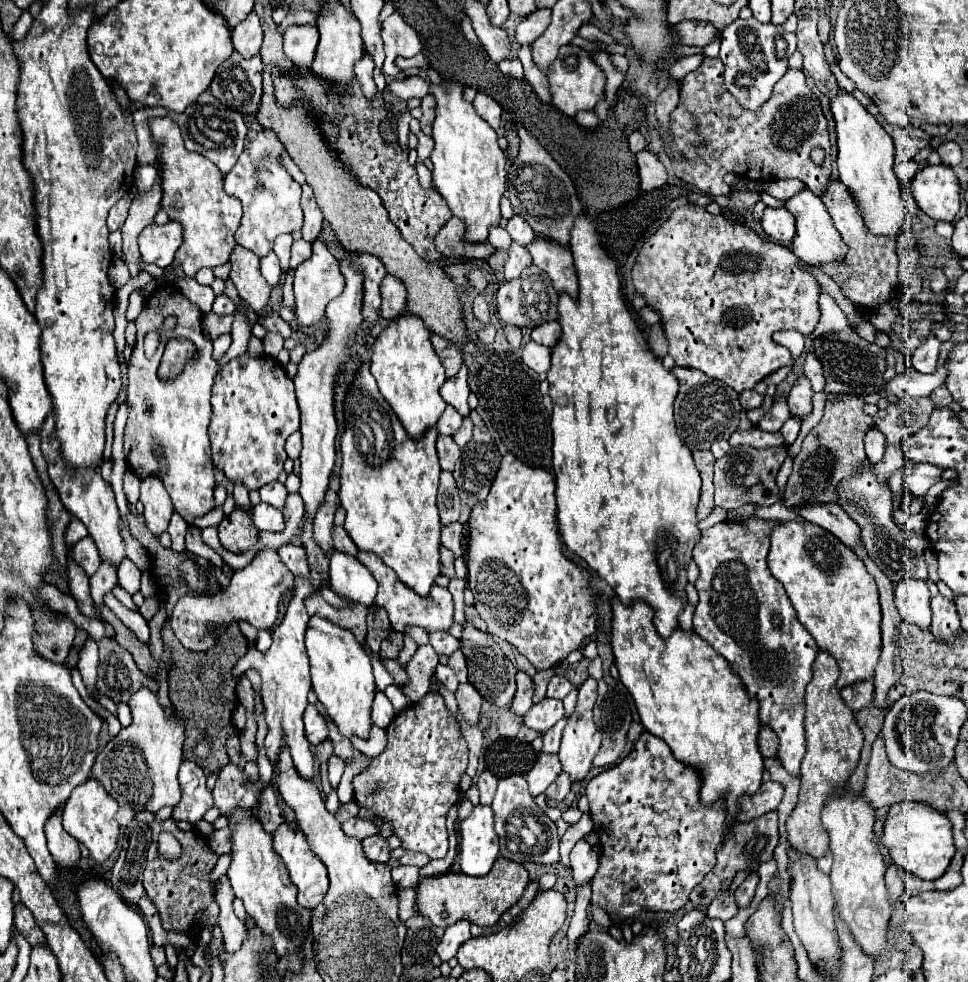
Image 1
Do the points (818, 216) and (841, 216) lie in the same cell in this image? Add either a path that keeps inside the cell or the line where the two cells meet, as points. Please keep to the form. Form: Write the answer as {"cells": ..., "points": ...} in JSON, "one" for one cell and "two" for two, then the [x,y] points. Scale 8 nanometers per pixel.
{"cells":"two","points":[[819,267],[823,265],[840,265],[842,262],[845,262],[847,254],[847,246],[833,225],[830,213],[826,206],[824,206],[821,196]]}

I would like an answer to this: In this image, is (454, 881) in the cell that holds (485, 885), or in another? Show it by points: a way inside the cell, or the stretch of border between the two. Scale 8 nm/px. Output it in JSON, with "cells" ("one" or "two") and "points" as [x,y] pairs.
{"cells":"one","points":[[469,883]]}

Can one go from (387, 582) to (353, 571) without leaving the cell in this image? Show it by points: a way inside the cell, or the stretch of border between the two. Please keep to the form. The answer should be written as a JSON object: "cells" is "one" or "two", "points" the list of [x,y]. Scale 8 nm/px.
{"cells":"two","points":[[356,557],[357,561],[360,561],[366,568],[368,568],[368,570],[371,570],[372,576],[376,579],[378,589],[373,604]]}

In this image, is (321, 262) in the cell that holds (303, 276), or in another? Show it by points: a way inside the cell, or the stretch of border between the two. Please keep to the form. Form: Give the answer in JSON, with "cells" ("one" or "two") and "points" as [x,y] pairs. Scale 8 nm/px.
{"cells":"one","points":[[311,272]]}

